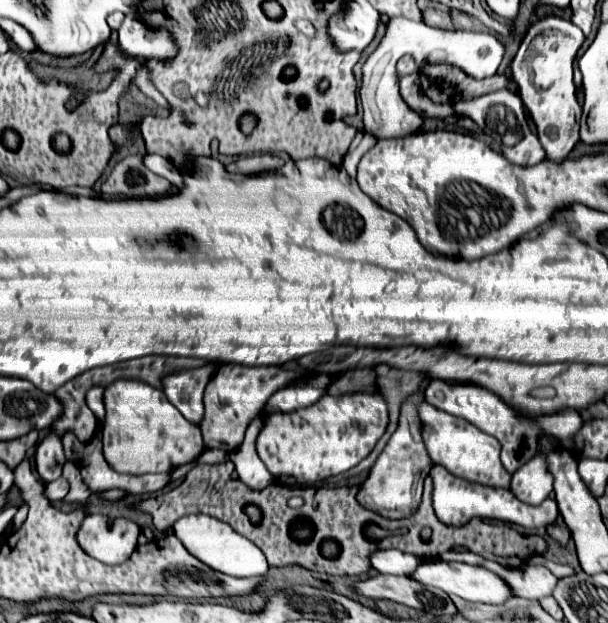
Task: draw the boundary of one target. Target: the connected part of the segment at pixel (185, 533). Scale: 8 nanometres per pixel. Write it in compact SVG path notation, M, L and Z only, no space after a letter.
M191 514L176 521L173 525L173 532L194 557L198 557L208 567L212 567L220 573L228 573L228 575L236 575L236 577L252 577L252 575L266 575L270 569L264 553L252 541L248 541L246 537L236 533L224 521L212 519L208 515Z

